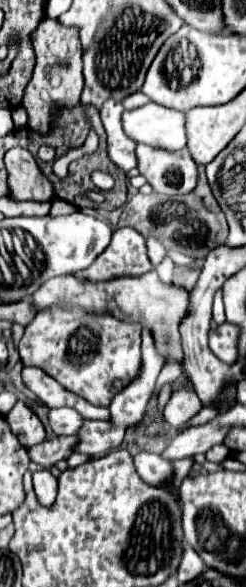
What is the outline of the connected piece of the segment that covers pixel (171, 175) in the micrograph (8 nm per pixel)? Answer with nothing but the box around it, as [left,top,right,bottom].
[137,145,197,195]

